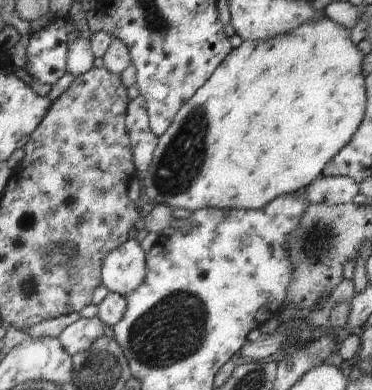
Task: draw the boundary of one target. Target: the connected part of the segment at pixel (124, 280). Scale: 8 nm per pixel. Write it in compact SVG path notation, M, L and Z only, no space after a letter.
M134 238L109 252L101 266L101 285L108 291L127 297L137 290L146 274L146 254Z

